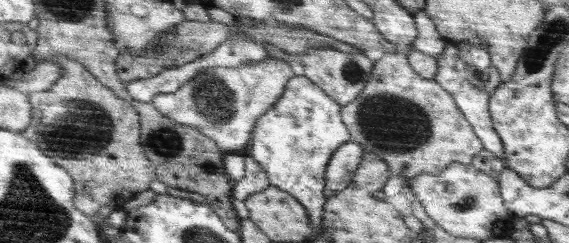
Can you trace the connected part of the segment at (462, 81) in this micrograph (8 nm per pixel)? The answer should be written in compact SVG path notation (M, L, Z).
M448 46L438 57L436 58L438 64L438 71L436 71L436 77L433 81L438 82L448 93L452 94L455 98L456 105L462 110L464 117L470 122L471 126L475 130L475 133L479 136L479 140L483 142L483 149L487 149L496 154L496 157L504 160L505 153L503 148L503 140L496 133L494 122L491 118L490 112L490 99L493 92L488 92L484 87L477 87L467 81L467 73L462 67L455 68L455 60L460 56L460 49Z

